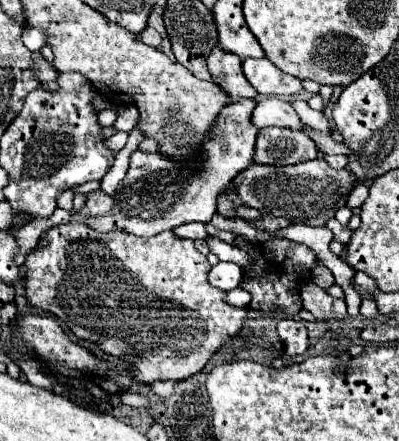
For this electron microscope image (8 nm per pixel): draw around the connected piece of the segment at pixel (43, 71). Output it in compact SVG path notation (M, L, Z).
M34 52L34 60L36 60L36 70L38 70L40 82L44 86L48 86L50 90L56 90L56 82L54 82L56 80L56 70L48 62L44 62L44 58L38 56L38 52Z

